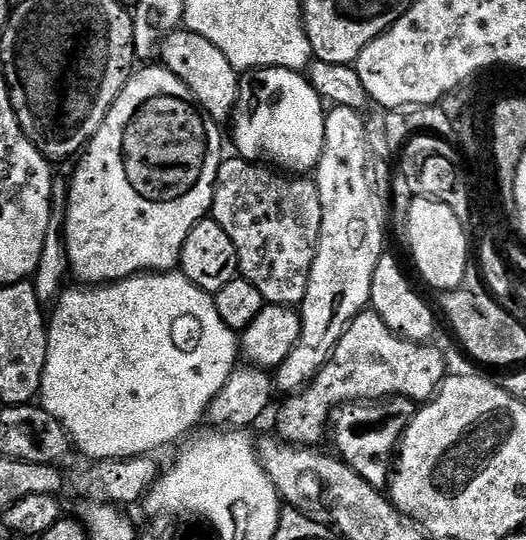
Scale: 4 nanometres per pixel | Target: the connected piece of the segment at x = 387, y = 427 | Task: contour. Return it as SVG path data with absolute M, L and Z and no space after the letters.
M372 398L370 402L345 402L331 415L331 438L337 445L336 453L367 484L388 487L391 481L391 463L395 458L401 437L415 413L415 403L409 398Z

